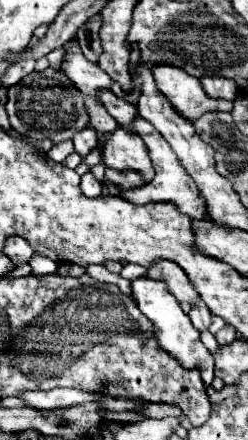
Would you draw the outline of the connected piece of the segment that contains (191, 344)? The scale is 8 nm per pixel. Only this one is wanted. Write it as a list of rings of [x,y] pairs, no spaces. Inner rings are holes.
[[[137,277],[131,281],[131,295],[137,301],[139,311],[153,321],[155,335],[157,335],[161,347],[171,351],[171,355],[175,355],[183,363],[183,367],[199,367],[201,375],[203,375],[203,383],[211,385],[211,381],[213,381],[213,357],[199,341],[199,331],[191,325],[189,315],[183,313],[177,297],[171,295],[167,285],[163,281],[153,281],[149,277]]]

